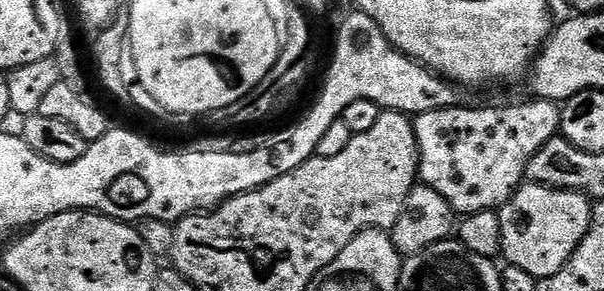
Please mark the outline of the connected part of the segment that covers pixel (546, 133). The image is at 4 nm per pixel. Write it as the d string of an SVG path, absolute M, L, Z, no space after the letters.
M532 100L533 102L525 102L522 106L481 106L478 110L468 110L465 104L460 106L452 106L449 110L436 110L435 112L423 112L413 118L413 127L415 128L415 136L417 137L417 147L421 153L421 164L419 167L419 178L424 185L435 188L435 192L439 192L439 196L443 196L443 200L447 200L447 204L458 215L474 214L475 212L483 212L484 210L497 210L508 202L511 195L515 193L518 186L526 181L529 165L532 164L534 158L541 149L548 144L552 138L558 137L561 129L561 106L557 104L546 104L541 100Z

